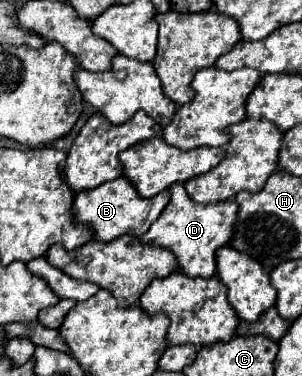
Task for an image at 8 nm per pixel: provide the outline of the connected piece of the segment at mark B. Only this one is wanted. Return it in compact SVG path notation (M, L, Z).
M118 177L116 181L106 181L104 185L100 185L100 189L80 191L74 197L74 211L76 211L76 221L82 221L84 225L88 223L90 229L94 229L96 239L108 243L122 235L142 237L150 229L150 225L158 219L168 201L170 201L168 189L160 191L152 199L144 199L138 195L134 185L126 177Z

